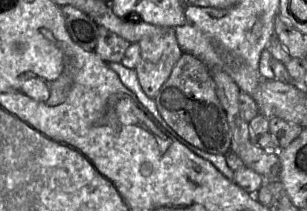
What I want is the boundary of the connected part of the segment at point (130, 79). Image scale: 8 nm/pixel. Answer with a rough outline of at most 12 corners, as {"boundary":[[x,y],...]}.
{"boundary":[[121,62],[107,63],[122,84],[154,115],[171,135],[198,153],[161,118],[154,99],[143,91],[135,69]]}

